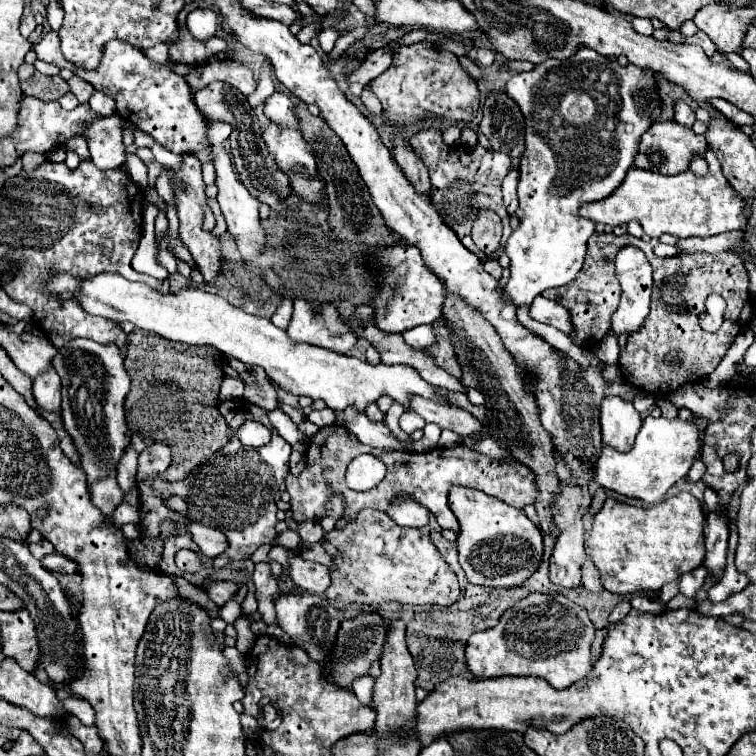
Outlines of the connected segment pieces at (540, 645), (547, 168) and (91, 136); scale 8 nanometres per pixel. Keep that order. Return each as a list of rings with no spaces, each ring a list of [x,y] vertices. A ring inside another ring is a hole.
[[[531,593],[507,609],[497,627],[473,633],[467,641],[465,657],[467,667],[475,677],[533,675],[545,679],[555,689],[565,689],[593,669],[593,637],[595,627],[581,605],[565,595]]]
[[[579,49],[563,61],[547,59],[527,73],[521,71],[507,81],[505,91],[519,103],[525,115],[527,149],[519,165],[519,207],[525,211],[525,217],[505,245],[505,253],[511,259],[511,277],[503,287],[505,297],[511,299],[515,307],[521,307],[531,305],[547,287],[571,283],[579,275],[587,253],[587,239],[595,233],[595,223],[579,217],[579,205],[611,195],[623,181],[633,163],[633,155],[637,155],[641,133],[647,131],[659,115],[659,95],[653,71],[637,65],[621,67],[617,61],[609,61],[591,49]],[[589,93],[601,93],[601,101]]]
[[[119,115],[101,117],[85,123],[79,135],[87,141],[91,159],[101,169],[117,169],[125,163],[125,145],[121,141],[123,119]]]

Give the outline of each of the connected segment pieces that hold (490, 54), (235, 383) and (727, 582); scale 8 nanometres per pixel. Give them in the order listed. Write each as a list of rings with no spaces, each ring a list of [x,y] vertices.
[[[479,47],[479,49],[477,49],[477,53],[475,53],[475,63],[477,63],[479,67],[489,67],[489,65],[493,65],[493,61],[495,61],[495,51],[491,51],[491,49],[487,49],[487,47]]]
[[[225,377],[221,391],[219,391],[219,399],[225,401],[225,399],[239,399],[239,397],[243,397],[243,383],[239,379]]]
[[[730,530],[729,534],[729,567],[725,569],[725,575],[709,589],[709,601],[711,603],[719,603],[719,601],[725,601],[729,595],[745,589],[747,585],[747,579],[737,573],[735,569],[734,556],[738,543],[738,534]]]

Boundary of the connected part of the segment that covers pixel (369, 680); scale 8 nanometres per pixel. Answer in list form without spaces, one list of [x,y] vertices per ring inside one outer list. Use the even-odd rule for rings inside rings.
[[[365,675],[361,677],[355,685],[353,685],[353,693],[357,695],[357,699],[361,703],[365,703],[367,707],[373,707],[373,685],[375,685],[375,679],[371,675]]]

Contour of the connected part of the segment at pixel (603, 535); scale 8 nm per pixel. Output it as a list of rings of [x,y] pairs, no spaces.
[[[679,493],[671,499],[665,499],[653,507],[633,507],[615,499],[607,499],[603,509],[593,517],[593,531],[587,539],[591,549],[591,561],[601,571],[601,583],[607,591],[617,595],[641,593],[641,591],[659,591],[665,583],[679,581],[679,577],[687,571],[693,571],[703,565],[705,559],[705,527],[707,515],[703,513],[703,505],[691,493]]]

